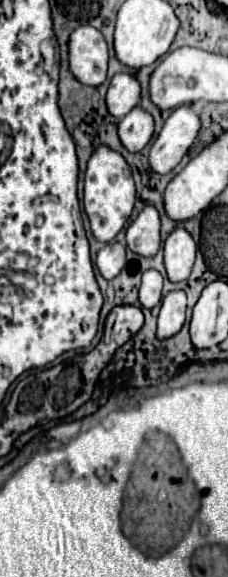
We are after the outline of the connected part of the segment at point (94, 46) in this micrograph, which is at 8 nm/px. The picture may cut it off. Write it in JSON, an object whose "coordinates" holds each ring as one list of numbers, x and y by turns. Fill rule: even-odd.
{"coordinates":[[92,25,78,27,70,35,70,71,80,83,98,87,106,81,108,45,104,35]]}

